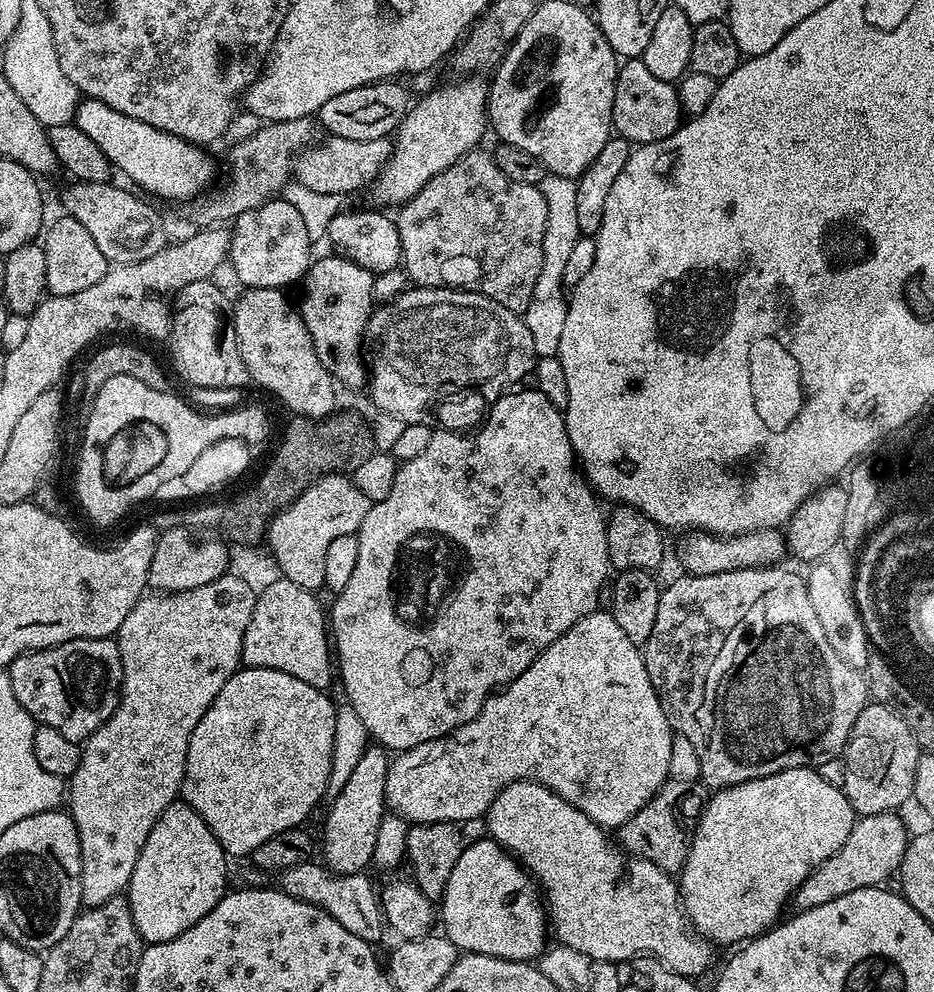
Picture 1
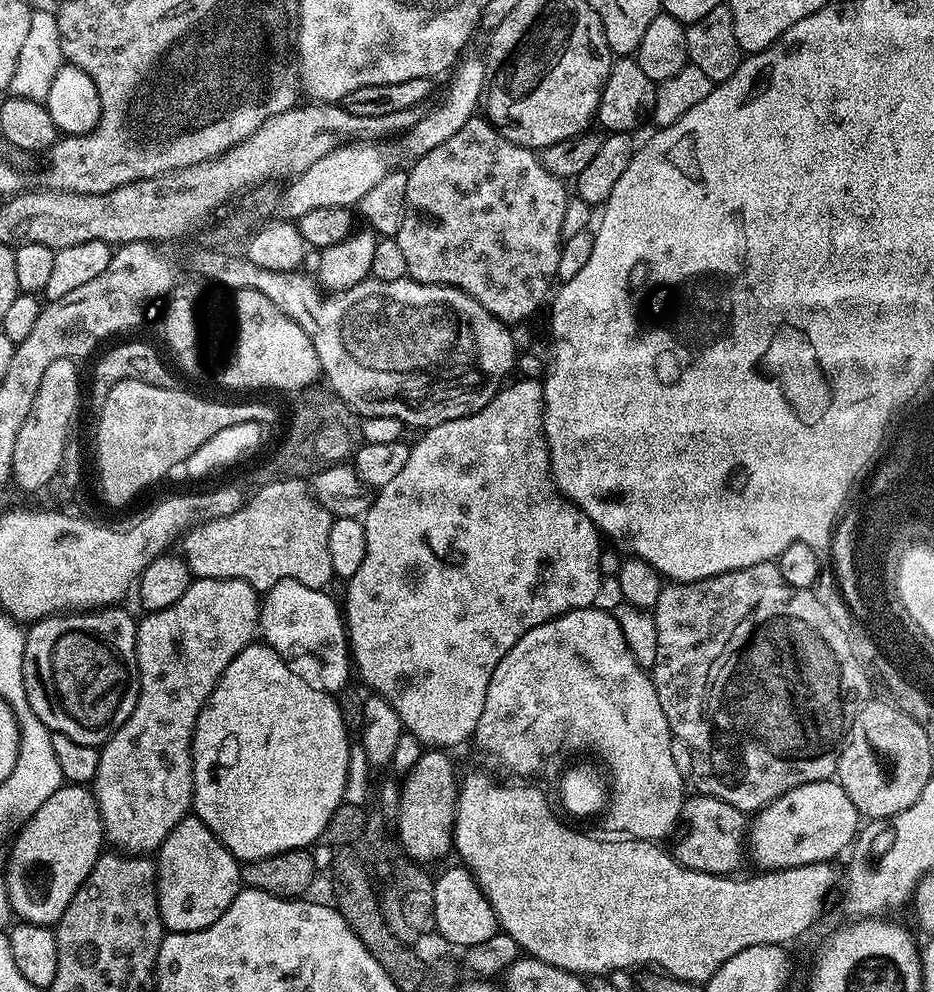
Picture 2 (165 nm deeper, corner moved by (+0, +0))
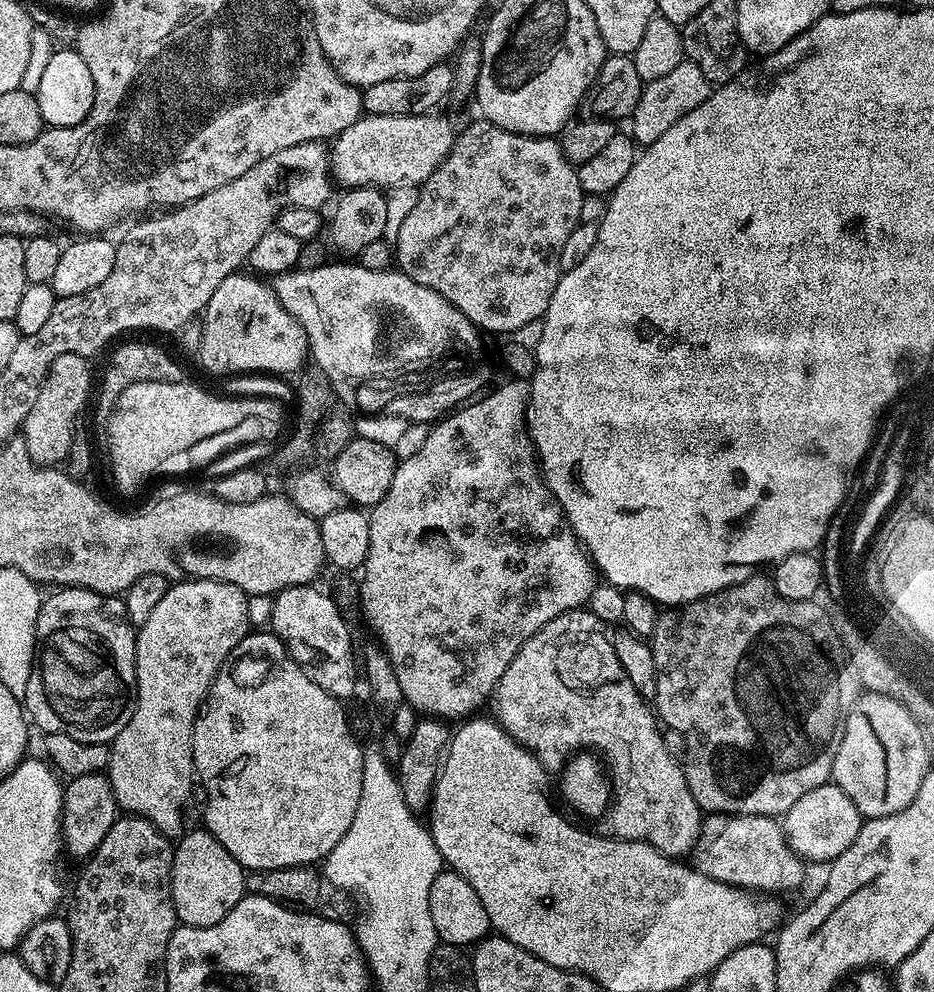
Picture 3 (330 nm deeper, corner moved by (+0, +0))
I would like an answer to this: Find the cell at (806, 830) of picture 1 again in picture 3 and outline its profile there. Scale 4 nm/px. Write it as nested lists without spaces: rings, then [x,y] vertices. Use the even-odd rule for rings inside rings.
[[[829,782],[810,790],[810,794],[802,794],[794,806],[784,813],[782,817],[782,827],[784,837],[792,845],[796,855],[805,861],[824,860],[831,862],[858,838],[858,830],[862,823],[860,812],[850,802],[850,798],[836,785],[835,782]]]

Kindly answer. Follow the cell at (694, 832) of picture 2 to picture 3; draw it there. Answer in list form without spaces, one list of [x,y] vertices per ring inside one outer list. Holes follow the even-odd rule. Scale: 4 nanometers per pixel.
[[[727,812],[703,817],[700,836],[690,853],[690,860],[696,871],[753,894],[794,891],[803,882],[806,867],[805,861],[796,855],[784,837],[779,819],[771,816],[733,816]]]

